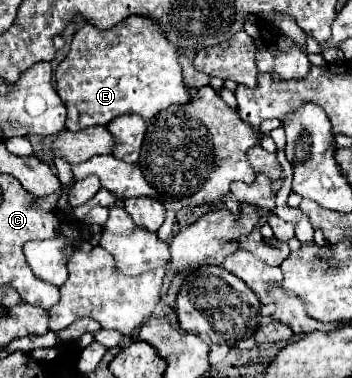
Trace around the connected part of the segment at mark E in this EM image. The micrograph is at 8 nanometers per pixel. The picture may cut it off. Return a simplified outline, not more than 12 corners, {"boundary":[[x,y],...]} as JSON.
{"boundary":[[149,17],[85,23],[55,71],[67,129],[189,103]]}

